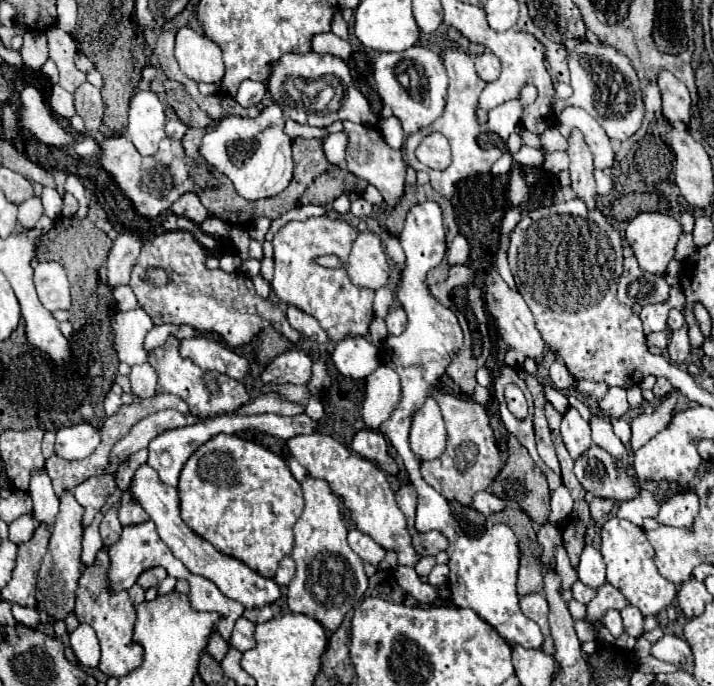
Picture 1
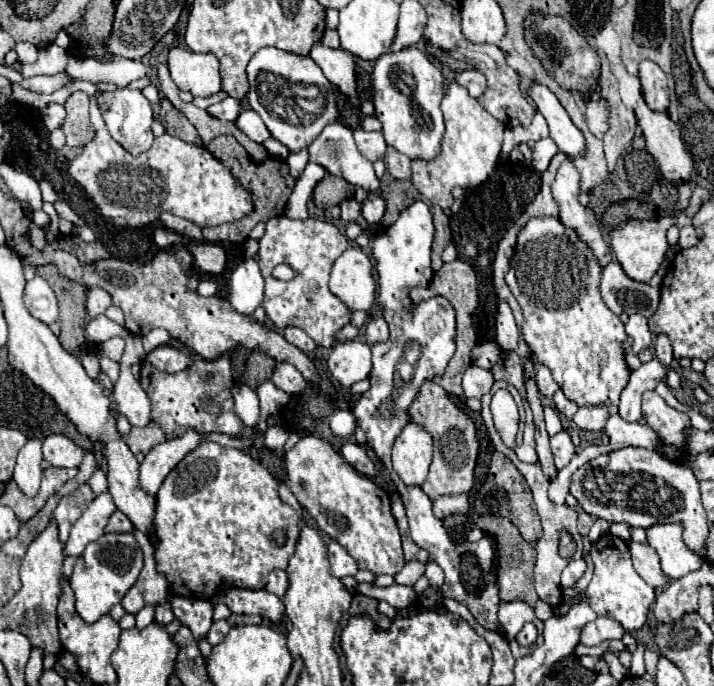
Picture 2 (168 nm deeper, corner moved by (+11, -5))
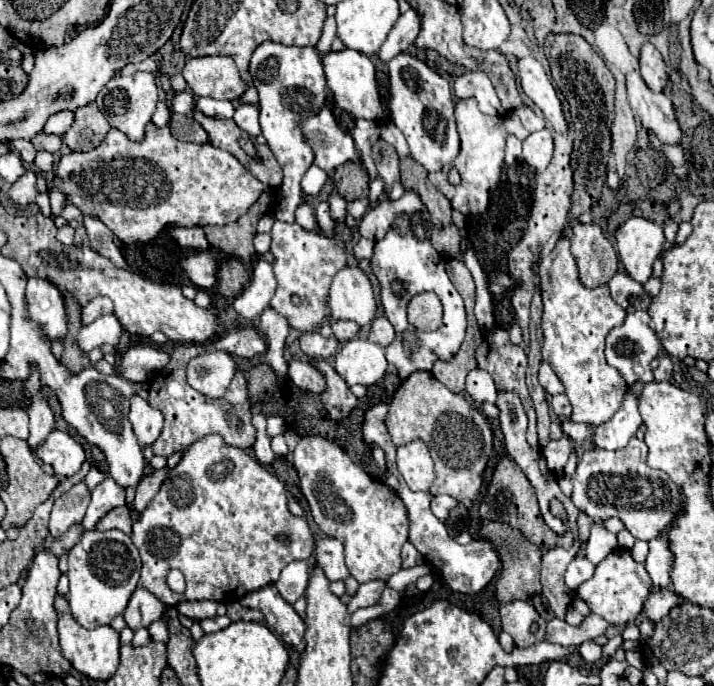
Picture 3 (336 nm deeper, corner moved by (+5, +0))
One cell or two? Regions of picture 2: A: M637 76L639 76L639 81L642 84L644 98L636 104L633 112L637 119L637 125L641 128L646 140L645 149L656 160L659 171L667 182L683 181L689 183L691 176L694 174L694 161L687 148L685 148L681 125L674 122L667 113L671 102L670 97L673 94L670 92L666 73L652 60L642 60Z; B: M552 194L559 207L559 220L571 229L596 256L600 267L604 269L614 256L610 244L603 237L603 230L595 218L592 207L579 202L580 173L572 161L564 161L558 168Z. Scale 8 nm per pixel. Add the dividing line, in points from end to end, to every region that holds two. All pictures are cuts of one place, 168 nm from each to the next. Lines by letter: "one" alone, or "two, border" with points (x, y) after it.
A: two, border (644, 99), (652, 109), (666, 112)
B: one

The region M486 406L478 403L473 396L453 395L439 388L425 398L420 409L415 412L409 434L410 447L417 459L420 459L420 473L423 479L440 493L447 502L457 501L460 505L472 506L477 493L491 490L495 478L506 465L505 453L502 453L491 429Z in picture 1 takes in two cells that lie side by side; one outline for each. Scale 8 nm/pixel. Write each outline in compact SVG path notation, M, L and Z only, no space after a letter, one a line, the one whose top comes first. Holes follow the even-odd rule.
M439 388L433 391L433 396L446 425L446 446L440 457L420 460L421 476L428 485L445 497L447 502L452 500L460 505L472 506L473 497L477 493L491 490L495 478L506 465L505 453L502 453L489 425L486 406L475 401L473 396L453 395L450 392L442 392Z
M433 394L428 395L423 406L415 412L409 442L416 458L420 460L438 458L445 451L446 425Z

